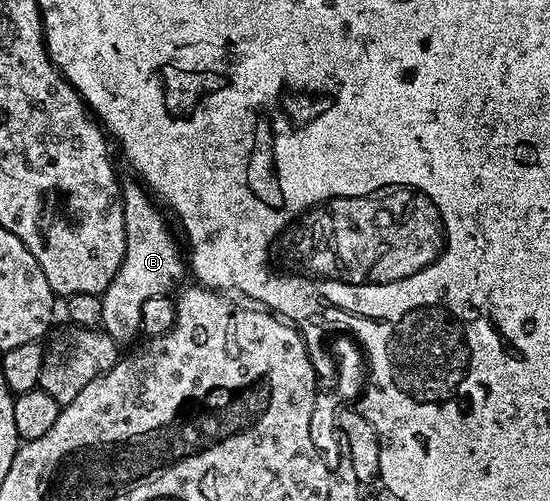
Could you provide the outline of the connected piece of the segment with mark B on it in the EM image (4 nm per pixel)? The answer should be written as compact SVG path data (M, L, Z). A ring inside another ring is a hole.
M126 182L122 186L121 201L124 203L125 231L123 263L116 272L115 279L100 296L103 307L100 326L118 345L124 345L137 333L140 334L143 304L147 299L172 294L178 288L177 282L187 271L182 248L180 251L166 219L157 209L159 207L144 186L135 183Z

